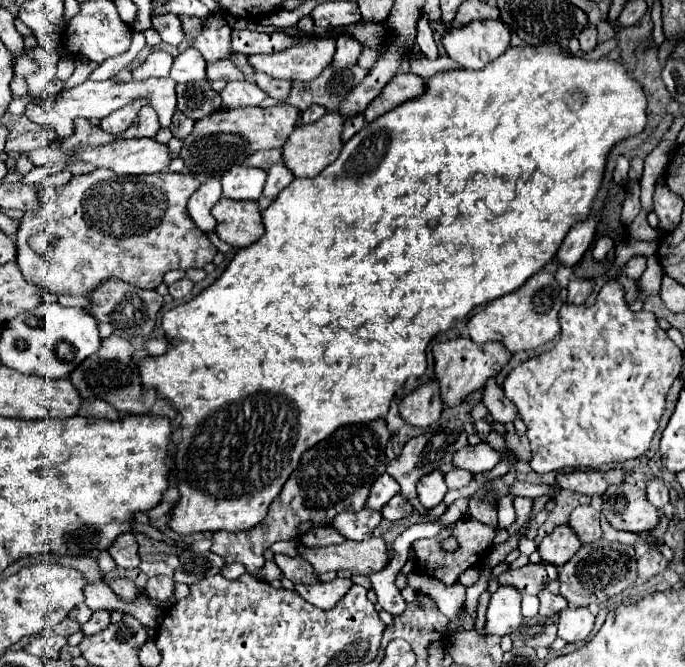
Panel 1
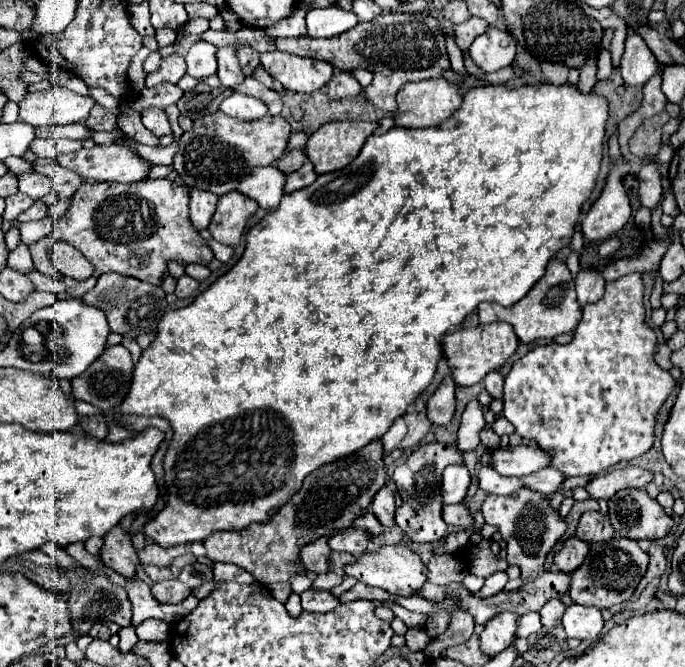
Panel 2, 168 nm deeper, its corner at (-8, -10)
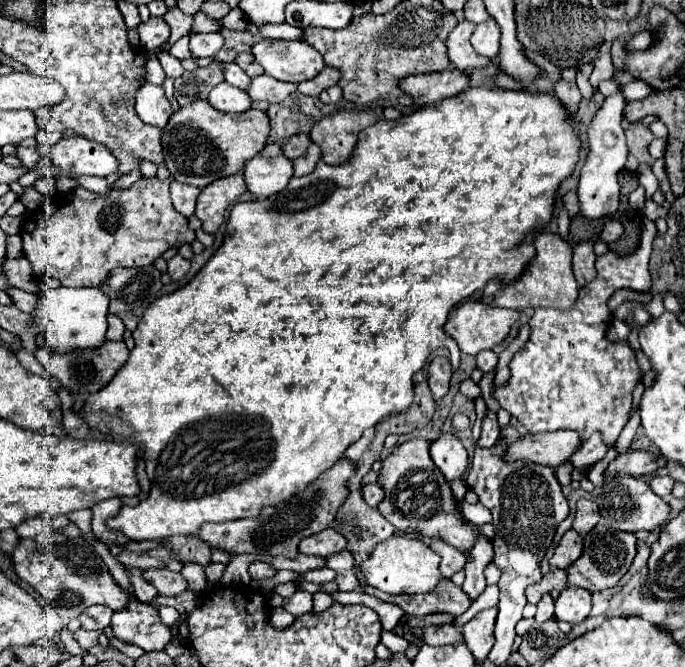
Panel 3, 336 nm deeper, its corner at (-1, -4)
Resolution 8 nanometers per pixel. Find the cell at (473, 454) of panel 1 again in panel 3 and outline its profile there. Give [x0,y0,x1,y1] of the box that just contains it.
[506,430,582,466]

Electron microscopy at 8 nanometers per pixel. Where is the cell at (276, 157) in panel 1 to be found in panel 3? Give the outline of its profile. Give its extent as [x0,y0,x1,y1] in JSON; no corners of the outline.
[284,134,310,160]

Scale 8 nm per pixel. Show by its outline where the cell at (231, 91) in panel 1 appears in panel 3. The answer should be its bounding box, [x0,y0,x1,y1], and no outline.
[208,82,252,112]

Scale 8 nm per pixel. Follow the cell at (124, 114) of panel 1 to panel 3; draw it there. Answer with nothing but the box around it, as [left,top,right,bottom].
[160,50,184,78]

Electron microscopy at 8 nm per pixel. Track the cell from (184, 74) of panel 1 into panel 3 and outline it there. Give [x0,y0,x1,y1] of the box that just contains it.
[190,34,224,58]

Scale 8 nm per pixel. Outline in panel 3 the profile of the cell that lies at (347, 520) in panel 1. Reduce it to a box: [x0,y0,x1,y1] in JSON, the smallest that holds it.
[298,528,346,556]

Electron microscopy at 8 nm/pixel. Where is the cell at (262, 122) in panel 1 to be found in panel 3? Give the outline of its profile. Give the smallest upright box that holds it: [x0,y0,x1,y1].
[162,102,270,188]

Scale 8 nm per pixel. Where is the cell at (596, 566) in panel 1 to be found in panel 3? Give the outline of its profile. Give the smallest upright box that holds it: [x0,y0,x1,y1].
[566,522,636,592]

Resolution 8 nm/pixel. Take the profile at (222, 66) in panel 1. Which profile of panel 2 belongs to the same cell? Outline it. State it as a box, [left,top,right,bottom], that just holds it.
[233,76,279,104]

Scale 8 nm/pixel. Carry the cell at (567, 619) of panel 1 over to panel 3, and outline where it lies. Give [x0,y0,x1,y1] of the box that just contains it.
[556,588,592,624]

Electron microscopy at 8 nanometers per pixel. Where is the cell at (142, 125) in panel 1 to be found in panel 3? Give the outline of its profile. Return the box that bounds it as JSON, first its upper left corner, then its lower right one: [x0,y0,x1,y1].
[136,84,174,128]

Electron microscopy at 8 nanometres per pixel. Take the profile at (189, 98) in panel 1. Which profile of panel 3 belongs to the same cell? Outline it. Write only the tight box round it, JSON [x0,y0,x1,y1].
[174,60,224,106]

